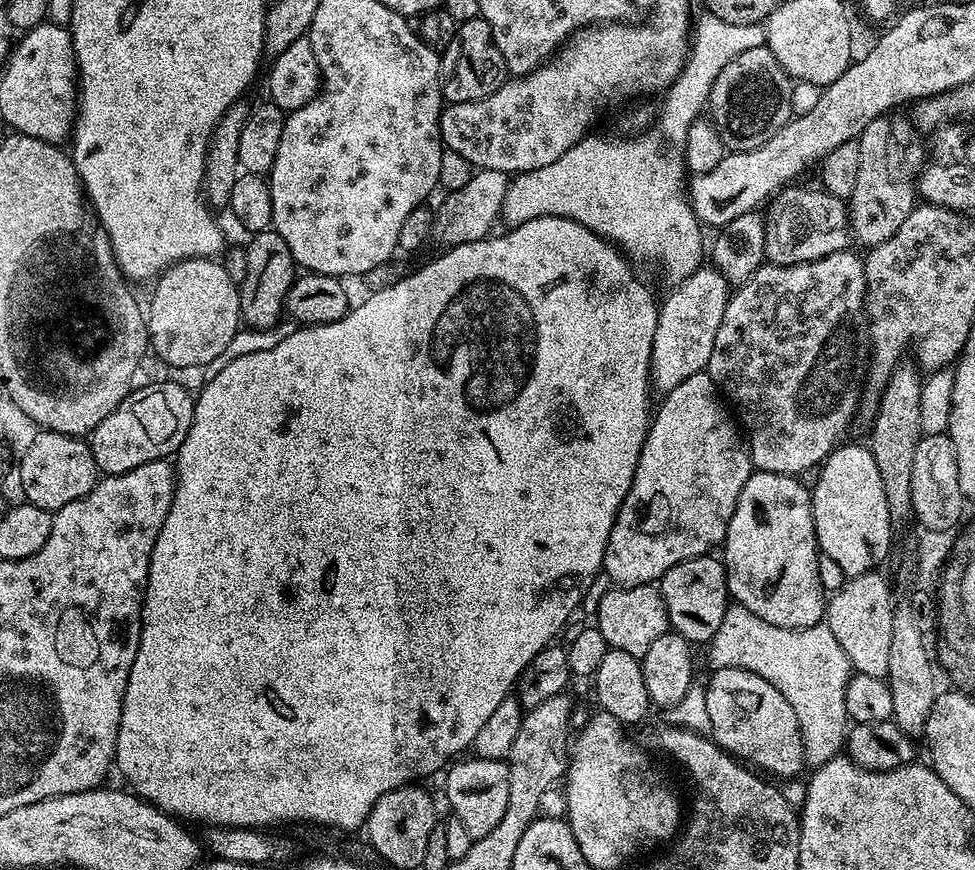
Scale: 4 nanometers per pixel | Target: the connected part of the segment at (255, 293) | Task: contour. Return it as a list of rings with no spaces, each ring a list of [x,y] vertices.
[[[275,230],[255,233],[249,240],[252,241],[247,241],[246,244],[248,250],[246,254],[246,278],[238,285],[240,290],[240,315],[247,327],[275,328],[277,324],[281,323],[282,317],[285,315],[286,297],[288,291],[292,288],[292,281],[298,275],[298,265],[290,254],[290,248],[286,246],[286,242],[282,242],[282,238]]]

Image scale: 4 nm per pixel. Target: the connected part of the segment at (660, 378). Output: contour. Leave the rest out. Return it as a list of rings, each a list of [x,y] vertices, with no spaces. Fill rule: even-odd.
[[[701,266],[697,272],[679,281],[668,297],[663,297],[658,314],[658,326],[654,330],[654,346],[650,354],[652,371],[651,387],[663,394],[674,390],[692,374],[707,369],[710,350],[714,350],[714,338],[718,338],[718,326],[722,326],[722,314],[726,314],[730,285],[721,272],[712,266]]]

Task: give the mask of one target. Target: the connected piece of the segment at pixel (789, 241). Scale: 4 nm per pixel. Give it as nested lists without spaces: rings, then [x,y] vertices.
[[[792,184],[786,186],[780,190],[773,197],[773,200],[769,203],[769,210],[766,211],[765,215],[765,228],[766,232],[766,246],[764,247],[765,259],[772,264],[776,265],[800,265],[802,262],[816,261],[820,257],[826,257],[834,252],[845,251],[851,241],[851,229],[848,227],[848,209],[845,201],[840,200],[834,195],[829,194],[829,192],[824,191],[822,188],[817,188],[814,190],[812,188],[802,188],[798,186],[799,184]]]

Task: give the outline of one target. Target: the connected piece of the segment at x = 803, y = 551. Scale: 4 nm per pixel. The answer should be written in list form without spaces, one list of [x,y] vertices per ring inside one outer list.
[[[753,471],[738,494],[738,506],[734,506],[734,518],[730,518],[722,545],[729,597],[746,606],[750,614],[758,614],[762,622],[783,628],[809,628],[826,616],[812,498],[798,481],[796,476]]]

